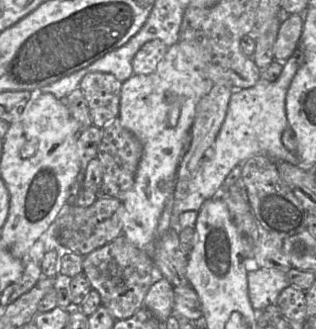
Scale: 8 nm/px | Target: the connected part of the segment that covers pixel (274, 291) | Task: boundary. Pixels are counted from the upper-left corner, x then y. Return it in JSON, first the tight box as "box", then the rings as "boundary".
{"box":[247,268,288,311],"boundary":[[[258,268],[247,273],[248,296],[254,310],[261,311],[277,304],[281,291],[288,286],[286,273],[270,268]]]}

